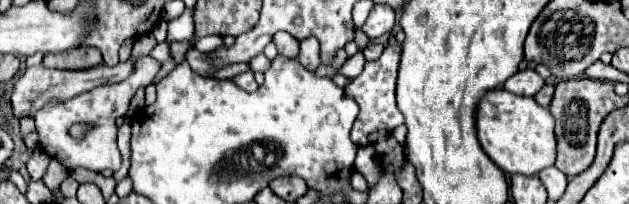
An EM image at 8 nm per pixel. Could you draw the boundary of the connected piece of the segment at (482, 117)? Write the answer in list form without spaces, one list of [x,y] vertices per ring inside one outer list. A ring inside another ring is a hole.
[[[533,69],[517,71],[505,81],[505,89],[487,91],[475,111],[475,127],[477,139],[483,151],[491,157],[493,163],[505,173],[523,173],[537,175],[541,169],[551,167],[555,163],[555,121],[551,119],[545,107],[539,107],[533,95],[545,85],[545,81]],[[515,93],[515,95],[513,95]],[[527,95],[527,97],[517,97]]]

